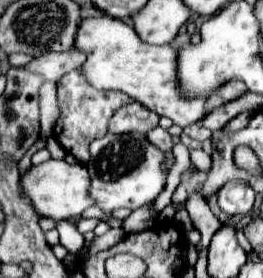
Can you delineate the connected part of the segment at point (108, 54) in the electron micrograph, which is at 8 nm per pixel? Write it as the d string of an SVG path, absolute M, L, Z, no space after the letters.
M98 16L98 18L82 20L82 28L78 30L78 40L74 46L88 52L88 60L82 66L82 72L86 74L90 84L94 84L94 88L98 88L98 90L120 90L138 102L142 100L142 104L148 102L148 106L152 110L156 110L160 116L171 119L174 124L183 129L206 116L206 98L204 96L188 98L182 94L182 88L178 82L178 50L174 46L170 46L170 44L152 46L148 42L142 42L138 32L130 24L126 24L118 18L112 18L112 16Z

